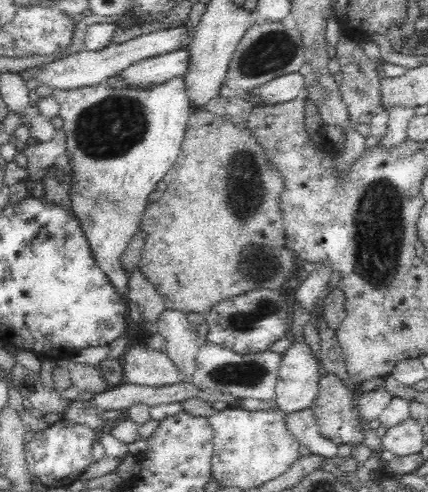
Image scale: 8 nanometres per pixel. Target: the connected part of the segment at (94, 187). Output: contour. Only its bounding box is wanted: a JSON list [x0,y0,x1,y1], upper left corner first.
[53,77,195,296]

